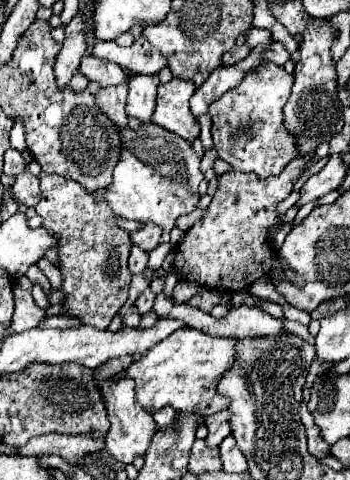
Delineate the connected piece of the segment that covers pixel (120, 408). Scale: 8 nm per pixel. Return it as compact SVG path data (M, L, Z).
M113 378L105 380L103 388L107 394L107 412L109 412L109 434L105 438L107 450L113 458L123 460L125 464L131 464L137 456L145 456L147 448L151 446L155 434L159 432L153 416L149 412L143 412L143 408L135 402L135 382L131 382L131 378L123 378L119 382L115 382Z

